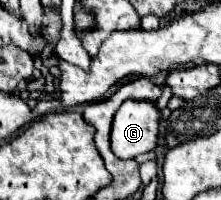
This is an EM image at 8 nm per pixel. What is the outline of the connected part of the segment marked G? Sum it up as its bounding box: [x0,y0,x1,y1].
[111,100,159,160]

